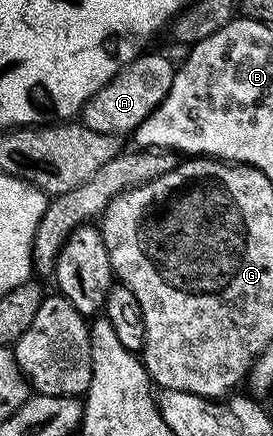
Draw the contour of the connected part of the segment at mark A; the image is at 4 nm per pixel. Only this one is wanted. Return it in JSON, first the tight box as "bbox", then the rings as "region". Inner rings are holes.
{"bbox":[79,51,175,134],"region":[[[146,51],[140,57],[125,66],[102,87],[79,114],[80,124],[91,127],[91,131],[100,133],[132,134],[133,130],[163,103],[167,91],[171,91],[171,83],[175,72],[174,62],[169,62],[161,53]]]}

